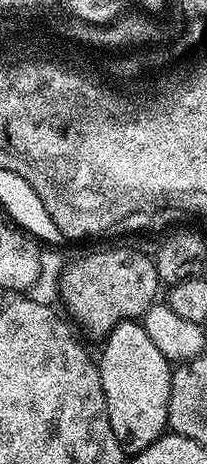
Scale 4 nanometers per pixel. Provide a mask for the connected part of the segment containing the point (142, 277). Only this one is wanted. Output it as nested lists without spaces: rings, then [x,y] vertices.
[[[124,246],[88,254],[77,262],[69,261],[59,280],[58,294],[68,305],[67,313],[81,331],[93,334],[97,340],[107,338],[120,322],[143,319],[144,313],[157,301],[156,293],[162,289],[155,261],[149,255],[147,258],[144,254],[135,254]]]

